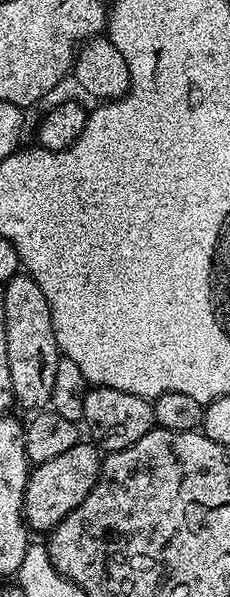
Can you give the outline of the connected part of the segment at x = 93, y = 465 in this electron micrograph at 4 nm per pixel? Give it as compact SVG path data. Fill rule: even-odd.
M80 439L76 445L69 447L69 451L49 459L49 463L34 466L27 474L23 496L23 519L28 530L35 532L36 529L42 535L50 534L61 523L61 519L65 519L65 515L77 508L89 491L93 491L100 468L100 450L87 439Z

